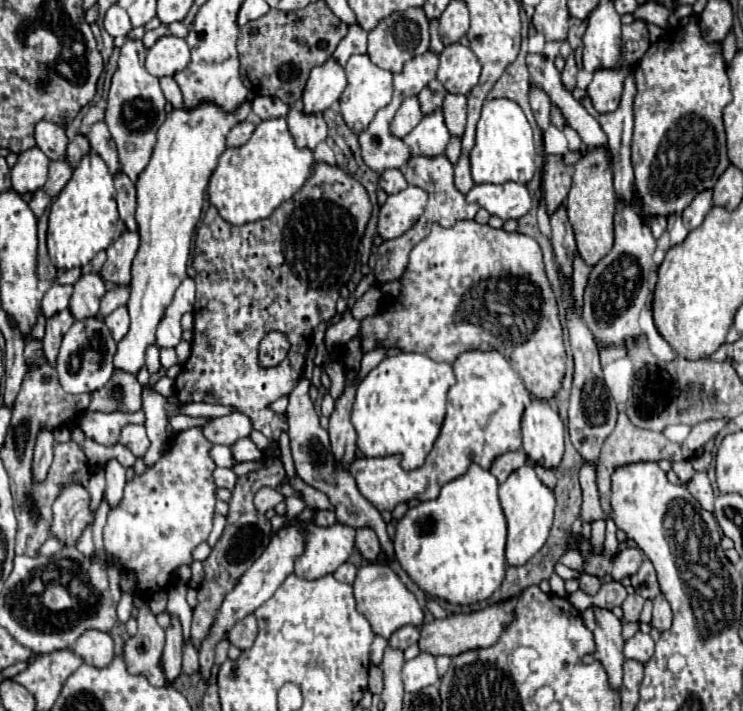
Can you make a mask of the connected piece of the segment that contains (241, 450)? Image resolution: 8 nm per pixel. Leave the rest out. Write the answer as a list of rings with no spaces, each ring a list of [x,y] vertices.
[[[241,439],[231,449],[233,449],[237,461],[253,461],[253,459],[261,459],[263,457],[263,451],[257,449],[257,445],[251,439]]]

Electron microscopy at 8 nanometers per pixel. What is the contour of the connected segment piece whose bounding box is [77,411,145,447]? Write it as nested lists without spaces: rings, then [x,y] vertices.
[[[85,411],[79,417],[79,427],[83,429],[83,433],[91,439],[95,439],[101,445],[115,445],[119,441],[119,433],[125,425],[129,423],[137,423],[143,425],[145,423],[145,413],[137,411],[137,413],[101,413],[101,411]]]

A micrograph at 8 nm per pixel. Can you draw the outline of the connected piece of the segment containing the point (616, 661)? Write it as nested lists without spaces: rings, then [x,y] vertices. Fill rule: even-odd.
[[[595,609],[597,615],[597,627],[593,631],[597,651],[595,657],[601,661],[609,687],[619,691],[621,681],[623,681],[623,637],[621,637],[621,621],[607,609]]]

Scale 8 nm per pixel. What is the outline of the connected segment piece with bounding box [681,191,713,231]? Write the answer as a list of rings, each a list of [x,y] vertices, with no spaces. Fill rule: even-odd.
[[[703,191],[703,193],[699,193],[693,201],[691,201],[691,205],[683,211],[683,223],[685,223],[685,227],[691,231],[691,229],[695,229],[695,227],[699,227],[701,223],[703,223],[703,219],[705,219],[705,215],[707,215],[707,211],[713,207],[713,201],[711,201],[711,191]]]

